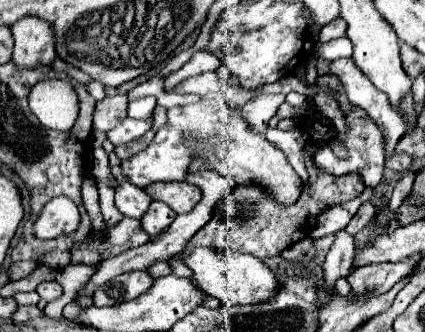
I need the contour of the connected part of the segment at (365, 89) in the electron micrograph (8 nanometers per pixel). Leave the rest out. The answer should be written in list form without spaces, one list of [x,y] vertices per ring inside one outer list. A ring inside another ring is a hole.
[[[353,58],[333,60],[329,64],[329,72],[343,84],[349,102],[361,106],[383,128],[385,154],[393,156],[393,146],[407,132],[407,124],[401,120],[399,112],[389,106],[389,98],[385,98],[385,94],[381,94],[381,90],[377,90],[361,70],[357,70]]]

